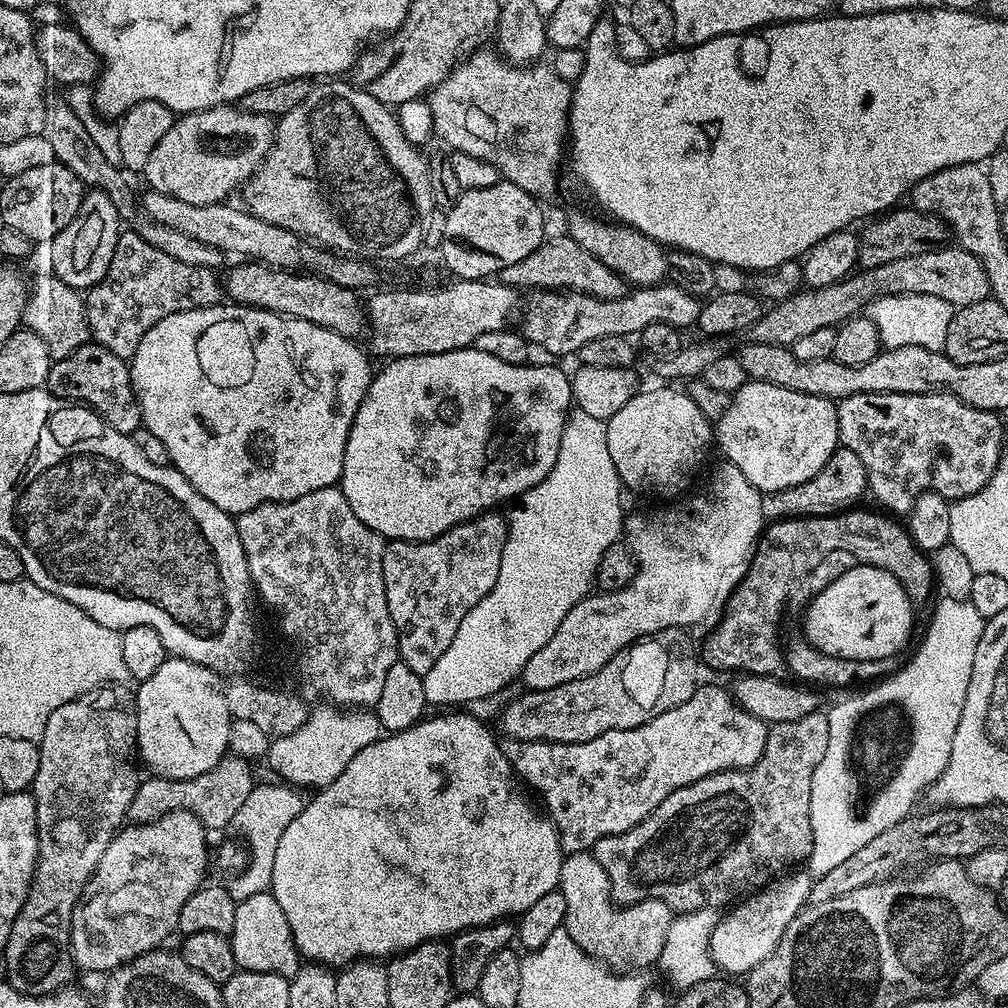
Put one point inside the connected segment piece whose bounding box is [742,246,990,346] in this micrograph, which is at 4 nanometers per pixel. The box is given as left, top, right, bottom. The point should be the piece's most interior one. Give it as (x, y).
(949, 272)

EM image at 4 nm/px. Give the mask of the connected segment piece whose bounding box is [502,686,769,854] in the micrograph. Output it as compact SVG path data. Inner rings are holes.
M700 686L693 696L682 702L682 706L674 706L674 710L666 710L666 714L658 714L658 718L650 718L650 722L642 722L642 726L634 726L630 730L610 730L598 738L590 738L590 742L573 744L505 739L502 747L521 781L533 793L536 791L544 796L543 807L556 825L560 851L567 854L587 852L598 838L630 830L682 786L690 786L715 772L727 772L729 768L754 766L754 762L762 758L768 730L769 725L754 718L754 714L745 712L736 703L727 687Z

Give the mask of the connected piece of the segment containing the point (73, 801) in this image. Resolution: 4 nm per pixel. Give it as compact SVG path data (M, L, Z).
M113 682L110 684L100 684L94 690L58 706L54 714L46 722L46 730L40 737L38 743L40 746L40 761L38 762L38 774L34 778L30 789L32 797L36 799L36 829L38 830L38 858L36 859L36 872L32 875L32 885L28 891L26 902L14 918L14 926L10 930L10 938L2 950L4 956L4 968L8 971L6 983L14 990L24 992L28 996L46 996L50 992L57 992L59 988L71 985L72 972L74 965L72 963L72 947L70 946L70 930L72 929L72 915L76 909L76 904L80 900L80 895L84 893L84 887L90 882L98 862L102 862L102 854L106 854L106 846L120 831L128 815L128 807L134 798L136 788L140 785L141 773L136 773L136 764L138 768L138 749L136 747L136 731L138 730L138 718L136 717L136 693L129 685L124 682Z

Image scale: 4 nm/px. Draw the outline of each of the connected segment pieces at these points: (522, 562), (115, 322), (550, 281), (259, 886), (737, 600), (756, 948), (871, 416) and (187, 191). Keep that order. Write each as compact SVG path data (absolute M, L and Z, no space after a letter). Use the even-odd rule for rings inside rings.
M573 407L569 411L558 458L550 474L546 474L538 486L526 490L515 501L512 516L507 517L508 532L504 536L502 562L498 566L498 582L494 582L494 590L490 590L490 594L462 618L454 642L446 646L446 654L442 654L423 676L429 705L464 706L467 700L484 700L502 691L515 676L517 679L523 673L526 662L554 638L554 630L562 626L562 618L566 618L576 603L593 591L602 554L621 539L626 515L626 508L620 505L622 485L618 470L614 470L610 446L606 446L607 429L605 421L586 414L586 410Z
M131 230L121 231L118 242L114 246L114 258L110 258L110 270L93 288L87 289L84 296L88 331L95 343L101 344L110 354L118 354L118 358L131 361L132 355L138 350L138 342L162 318L170 314L178 314L195 308L212 308L222 300L222 280L211 268L190 266L189 263L178 262L170 258L170 254L162 254L158 246L150 246L141 236Z
M567 234L549 235L538 246L538 250L534 250L534 254L526 254L526 258L514 262L514 266L503 268L498 274L498 280L501 284L511 284L517 290L567 290L599 300L617 300L627 296L630 291L630 285L621 276L614 274L610 266L598 262L594 254L582 250L580 244Z
M283 782L276 784L257 783L250 790L246 797L246 802L242 802L242 807L238 809L238 814L234 814L231 827L236 828L236 832L248 850L248 865L240 873L231 877L230 891L232 897L238 902L250 898L254 894L262 894L272 887L272 875L274 874L274 853L278 850L278 841L282 839L286 826L294 822L294 818L300 813L305 805L303 799L300 800L301 793L295 787Z
M840 510L835 514L785 518L769 523L760 533L760 539L756 542L756 550L752 553L752 560L748 563L748 569L742 582L733 590L728 603L719 613L721 616L720 621L716 624L716 629L704 640L703 663L705 660L712 668L733 668L733 673L736 674L783 677L786 665L782 640L780 644L780 615L784 612L784 604L786 608L792 588L798 582L798 578L810 574L810 570L814 570L814 566L818 566L819 560L826 558L826 554L831 554L833 550L840 550L840 540L844 540L844 536L856 536L856 552L860 552L860 560L864 556L876 556L876 560L880 560L882 570L905 581L909 596L913 598L921 596L924 600L930 599L929 601L933 599L934 577L929 553L920 549L914 541L908 544L912 538L903 523L894 519L890 524L884 524L884 528L880 528L880 524L876 524L876 520L872 520L872 510ZM860 520L864 520L864 524L868 524L868 536L864 536L864 532L860 532Z
M796 870L781 875L771 884L764 885L735 906L729 907L709 936L709 954L715 967L720 970L725 968L728 974L747 974L754 966L758 966L758 962L762 962L776 949L786 926L790 926L790 922L794 922L794 918L808 904L812 881L813 877L807 871Z
M948 392L854 394L839 401L836 413L840 444L862 458L871 495L876 495L881 509L892 514L907 514L915 499L925 491L936 492L949 502L978 494L978 490L990 482L1002 459L1004 428L1000 425L1001 417L994 412L978 410Z
M235 103L220 104L217 108L207 108L197 112L186 112L177 115L172 121L170 130L166 130L162 142L154 146L150 153L150 162L146 162L142 173L148 179L147 187L153 192L161 192L170 198L182 198L194 206L218 204L229 199L232 191L252 177L272 148L272 139L276 137L274 120L271 116L247 112Z

